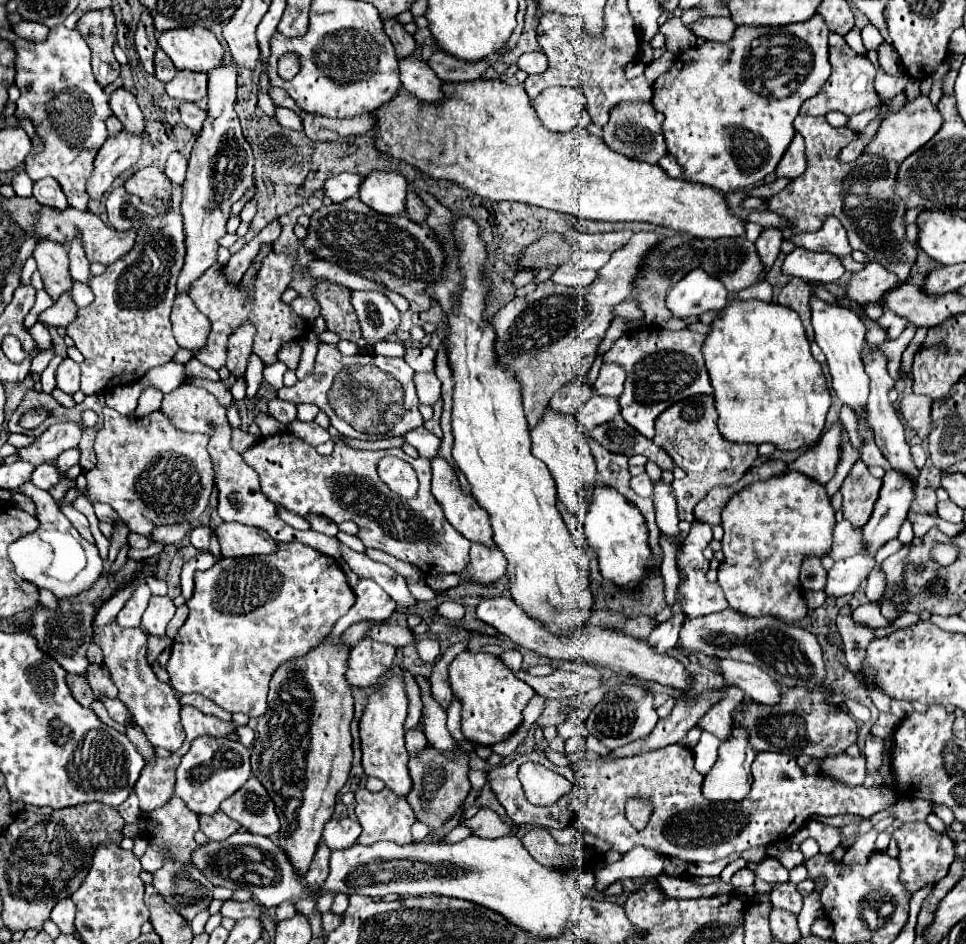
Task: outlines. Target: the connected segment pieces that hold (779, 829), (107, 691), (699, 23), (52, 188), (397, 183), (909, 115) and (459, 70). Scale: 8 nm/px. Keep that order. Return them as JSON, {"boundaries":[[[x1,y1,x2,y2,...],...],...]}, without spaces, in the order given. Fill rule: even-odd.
{"boundaries":[[[675,743,649,755,573,763,571,769,577,783,585,787,585,805,579,815,581,823,593,835,609,841,621,855,643,845,659,855,697,863,717,861,751,847,767,847,793,835,813,815,859,815,869,819,895,803,895,795,887,787,835,787,823,775,805,775,793,755,773,751,757,753,753,761,753,785,743,801,717,803,703,797,703,775,693,767,693,759,689,747],[631,795,643,795,655,803,651,821,641,831,625,817,625,801]],[[89,665,85,671,85,679,93,691,93,695,99,697,117,697,117,691,111,683,111,677,107,675,107,669,103,665]],[[705,17,691,23,689,29,697,37,703,37,707,41,727,43,733,37,733,31,737,29,737,25,731,21,731,17]],[[45,177,45,179,39,179,35,181,35,187,33,187,33,197,45,205,45,207,53,207,53,209,67,209,67,199,59,187,59,183,51,177]],[[375,171,363,179,359,199,383,215,401,215,405,211,407,181,399,173]],[[919,95,913,101,909,101,899,113,887,117,881,123,877,135,873,137,873,143,865,149,865,153,875,153,875,155,879,155,883,159,895,159,897,163,901,163,911,153,915,153,917,149,921,149,941,129,941,125,943,125,943,117,937,111,937,107,931,105,931,101,929,101,927,95]],[[435,51,429,59,427,65,435,71,435,75,445,81,445,83,463,83,463,81,475,81,481,79,481,75,485,73,485,69,489,67,487,61,479,61,479,63,463,63,457,61,455,57,443,53,443,51]]]}

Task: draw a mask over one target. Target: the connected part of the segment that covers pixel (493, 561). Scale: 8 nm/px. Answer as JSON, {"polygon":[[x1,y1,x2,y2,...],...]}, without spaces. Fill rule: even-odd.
{"polygon":[[471,545,469,565,459,573,463,585,493,585,505,575,505,559,499,555,497,547]]}

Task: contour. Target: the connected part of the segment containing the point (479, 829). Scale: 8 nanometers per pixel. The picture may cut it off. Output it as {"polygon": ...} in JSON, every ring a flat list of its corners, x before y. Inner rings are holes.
{"polygon":[[479,809,477,815,463,821,463,825,469,827,471,833,479,835,479,837,503,837,503,835,519,829,515,825,507,825,505,821,501,821,501,817,491,809]]}

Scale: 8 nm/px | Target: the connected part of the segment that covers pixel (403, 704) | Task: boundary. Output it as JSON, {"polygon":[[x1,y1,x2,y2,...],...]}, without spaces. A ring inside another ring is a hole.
{"polygon":[[395,675,385,681,383,689,375,691,369,697,369,703,359,723,365,773,369,777,383,779,387,789,391,789,399,797,407,797,413,787,411,775,407,771,407,749,405,749,405,737,403,737,405,717,407,717,407,697,403,689,403,675]]}

